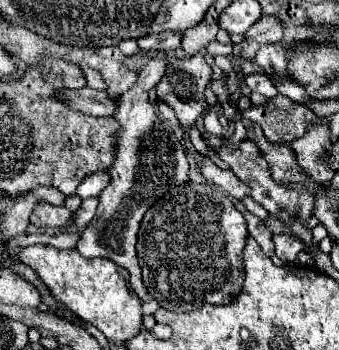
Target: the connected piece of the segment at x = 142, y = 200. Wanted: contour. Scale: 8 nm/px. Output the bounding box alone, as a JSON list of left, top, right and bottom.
[76,60,188,262]

